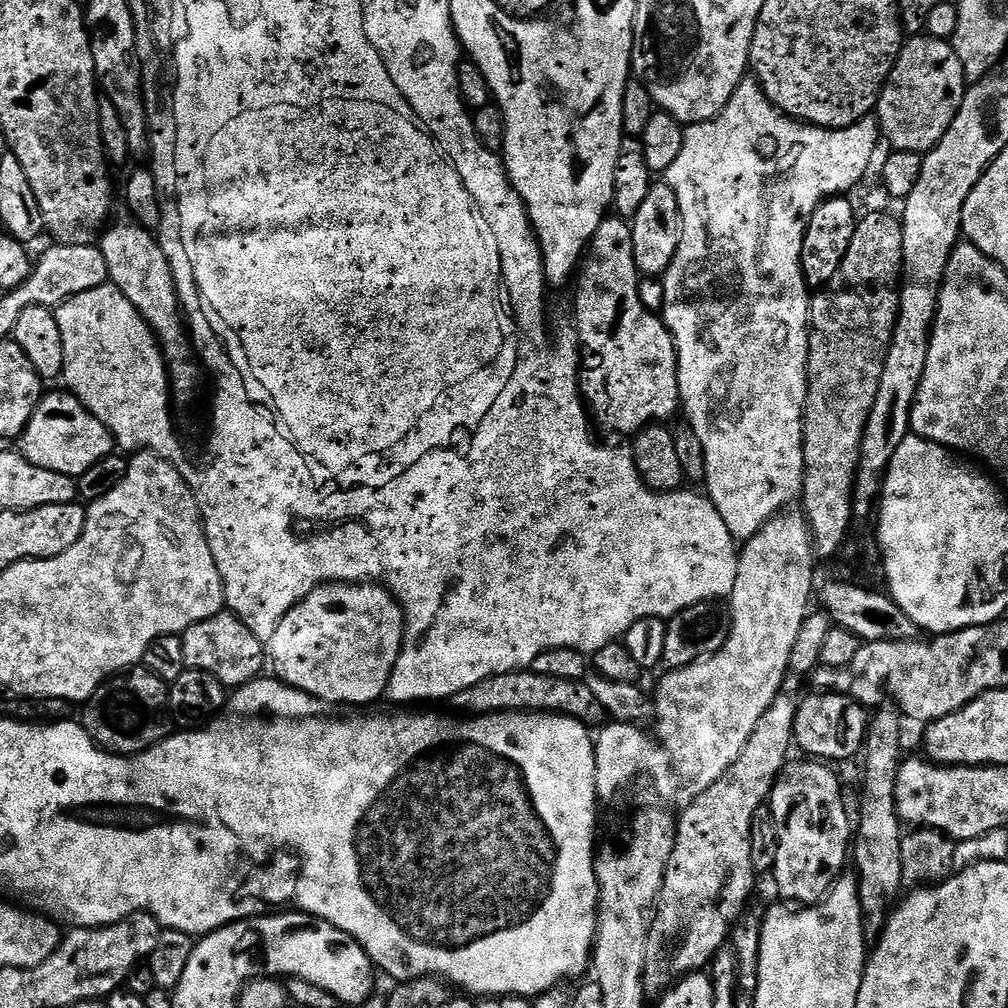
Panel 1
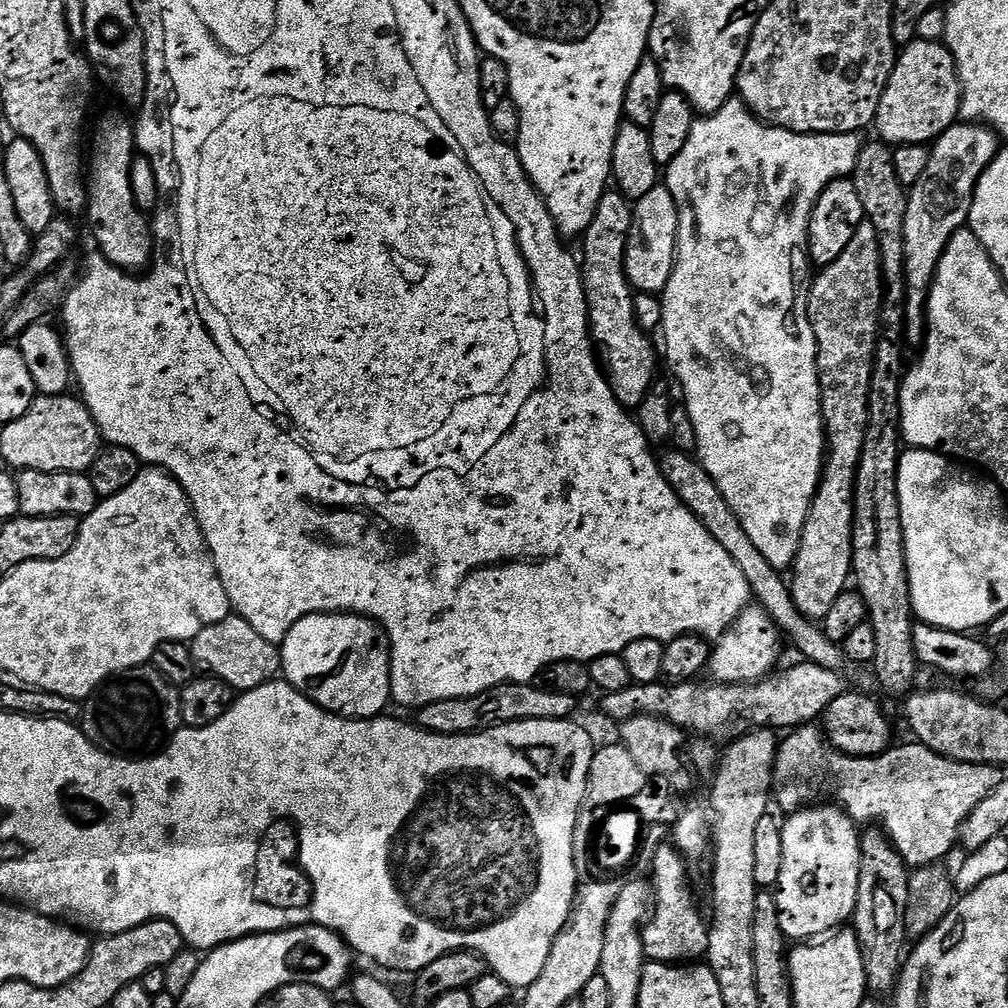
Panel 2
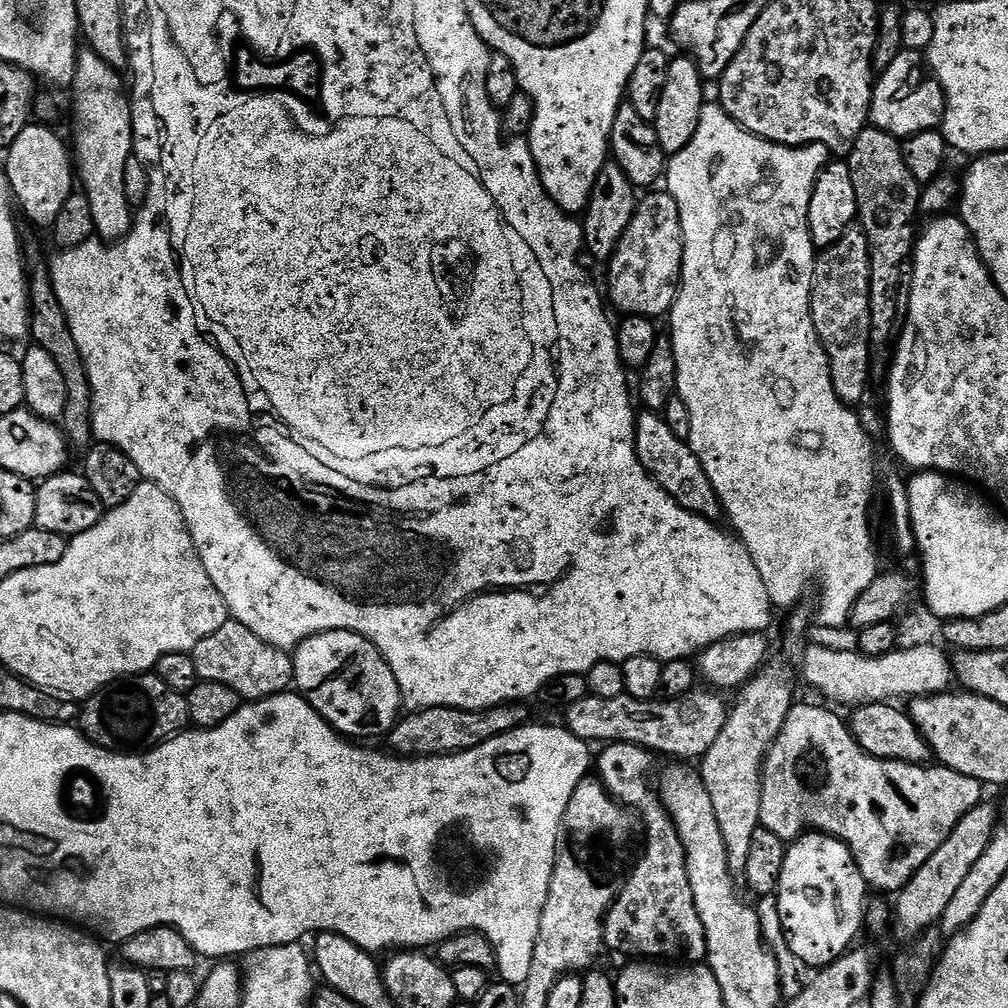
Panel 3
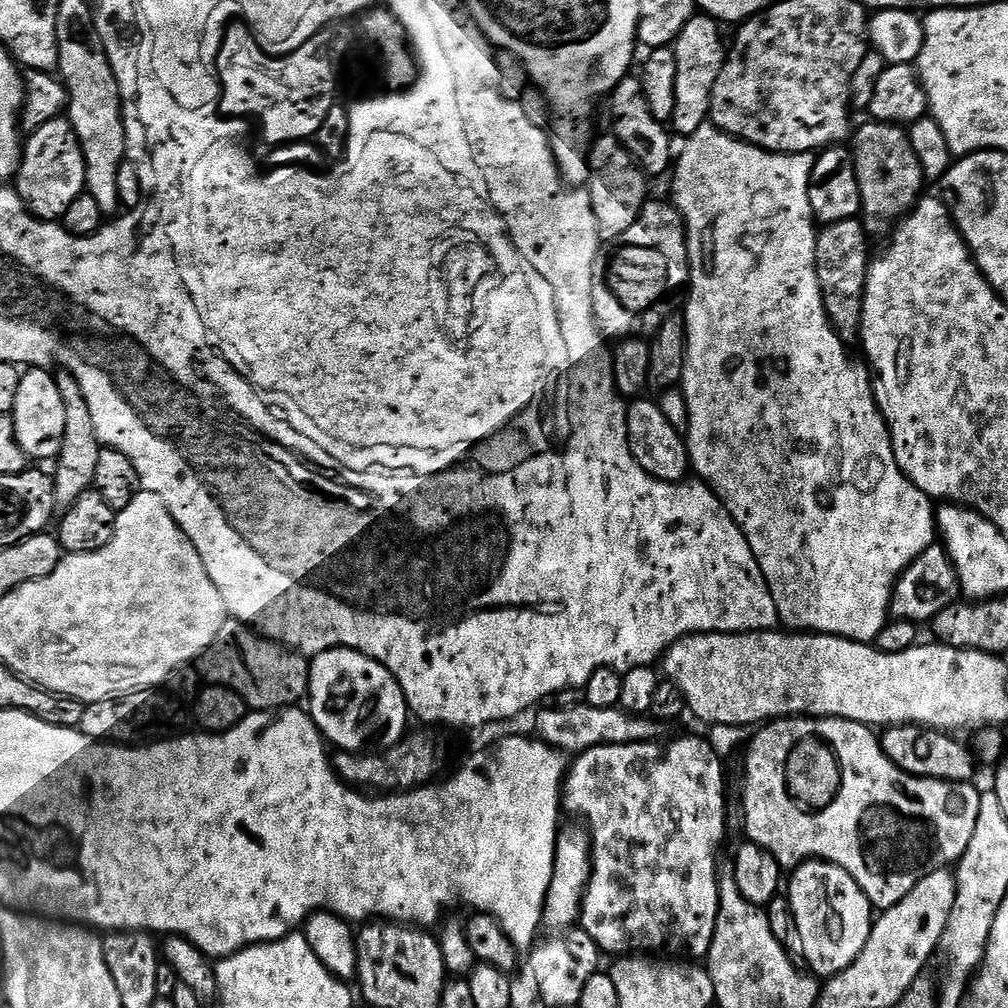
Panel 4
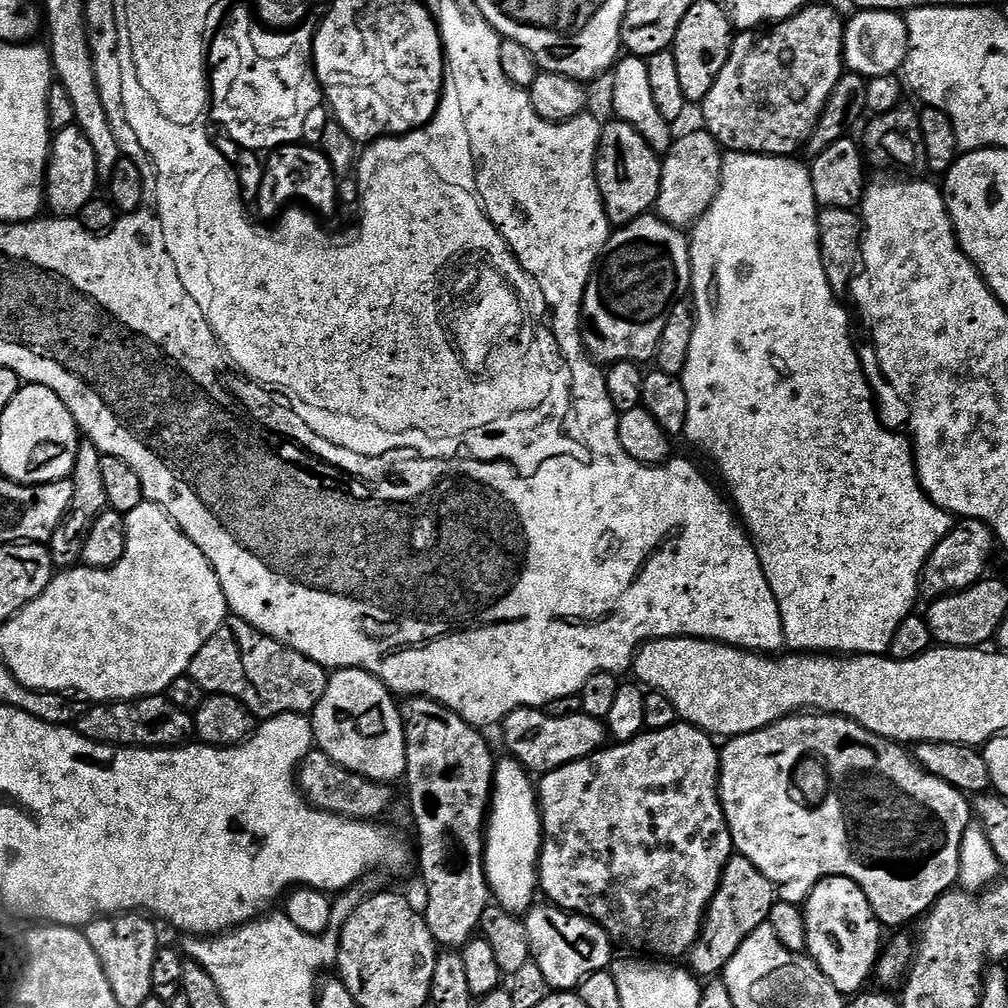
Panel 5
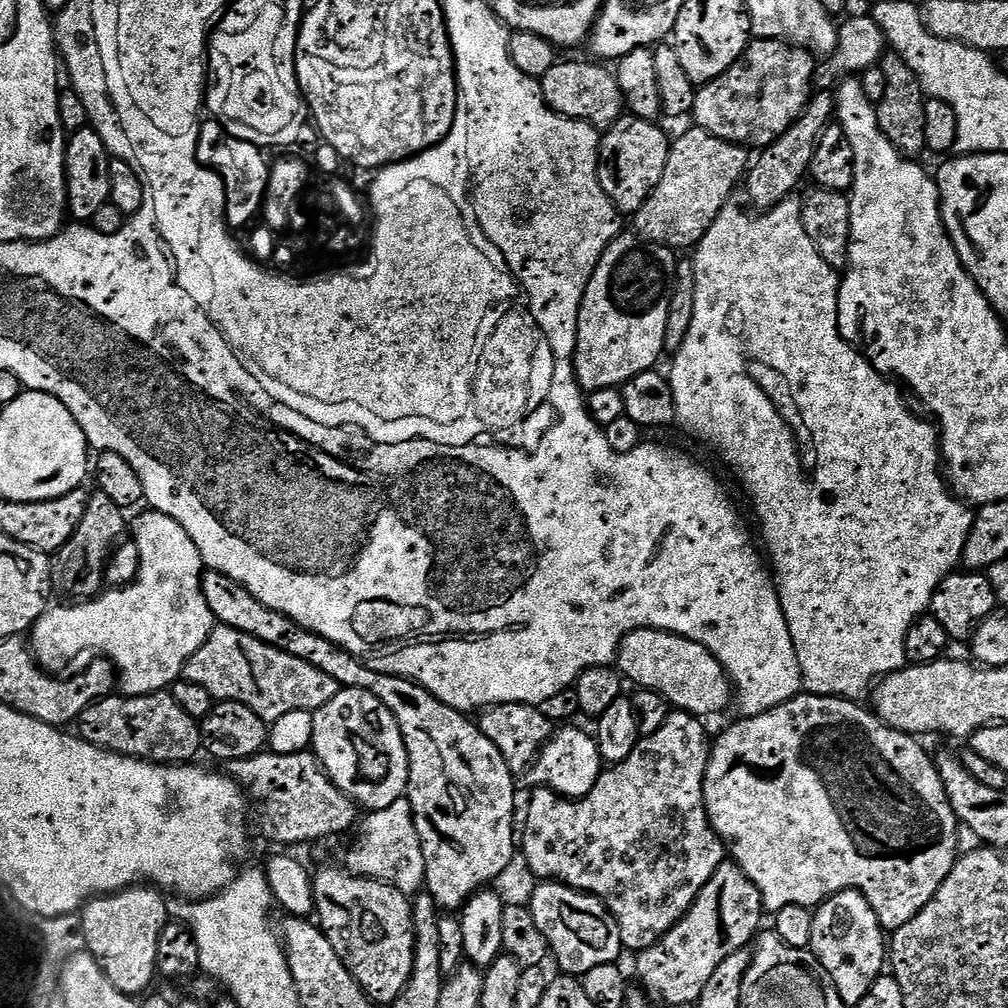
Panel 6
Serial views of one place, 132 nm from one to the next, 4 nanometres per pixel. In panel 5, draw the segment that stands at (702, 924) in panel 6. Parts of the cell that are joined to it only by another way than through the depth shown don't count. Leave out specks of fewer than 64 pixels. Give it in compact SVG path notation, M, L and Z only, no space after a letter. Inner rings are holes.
M734 854L728 859L720 879L718 890L704 915L704 926L686 960L691 971L700 978L716 978L723 973L724 967L738 954L738 946L758 930L758 926L768 923L768 915L776 905L776 887L750 862L750 858Z

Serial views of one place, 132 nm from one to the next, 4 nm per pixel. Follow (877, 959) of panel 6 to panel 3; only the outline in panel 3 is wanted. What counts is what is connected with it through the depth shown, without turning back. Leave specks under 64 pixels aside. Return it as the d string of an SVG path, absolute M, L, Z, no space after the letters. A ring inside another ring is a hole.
M808 830L791 841L787 849L786 862L782 862L782 878L774 893L776 908L780 911L780 928L784 931L784 940L789 950L802 963L809 964L812 970L819 970L833 964L855 945L852 943L856 935L860 928L862 932L866 924L866 901L870 889L858 870L854 854L838 838L828 836L825 832Z

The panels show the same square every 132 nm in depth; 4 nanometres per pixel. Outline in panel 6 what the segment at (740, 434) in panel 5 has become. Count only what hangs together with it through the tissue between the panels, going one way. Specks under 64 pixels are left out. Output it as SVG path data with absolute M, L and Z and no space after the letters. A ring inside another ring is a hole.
M789 198L763 214L747 216L736 202L729 202L718 214L710 230L706 230L694 249L692 260L696 271L694 322L690 322L690 334L686 334L686 342L682 342L682 346L671 357L670 379L679 427L684 427L706 447L713 448L736 471L737 478L744 483L756 507L760 532L768 547L767 559L780 593L782 614L786 618L786 626L790 626L794 654L798 654L803 691L813 696L842 696L846 700L859 701L860 696L867 692L869 695L877 681L892 672L900 671L908 664L904 645L906 630L910 630L913 622L931 609L938 586L957 571L963 561L964 547L968 535L972 533L974 512L965 501L953 495L942 475L937 429L931 423L928 425L926 421L919 420L904 405L899 392L901 389L891 379L877 372L867 355L860 353L859 356L855 352L857 349L842 338L838 326L841 277L837 269L831 268L822 254L818 254L814 242L810 242L810 234L806 234L802 226L800 205L799 199Z

